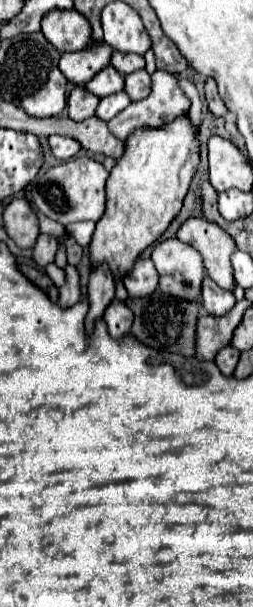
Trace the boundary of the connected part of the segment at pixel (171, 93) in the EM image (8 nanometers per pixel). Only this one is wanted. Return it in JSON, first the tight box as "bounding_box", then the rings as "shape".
{"bounding_box":[109,71,191,141],"shape":[[[155,71],[153,73],[153,89],[151,89],[151,95],[147,99],[143,99],[143,101],[131,103],[127,109],[123,109],[123,113],[119,113],[119,117],[113,117],[109,121],[109,131],[117,139],[125,141],[139,127],[163,127],[163,125],[175,121],[177,117],[181,117],[181,115],[185,115],[189,111],[189,105],[191,105],[191,101],[179,89],[177,77],[171,75],[171,73],[167,73],[167,71]]]}

